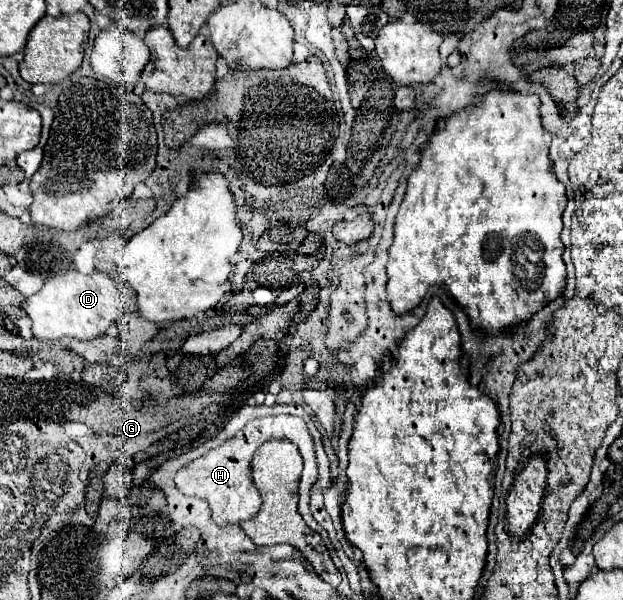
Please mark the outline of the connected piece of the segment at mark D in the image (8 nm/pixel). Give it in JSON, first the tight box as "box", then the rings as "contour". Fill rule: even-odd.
{"box":[24,268,128,338],"contour":[[[70,268],[54,274],[36,296],[30,296],[24,302],[24,310],[30,316],[32,332],[38,338],[98,338],[128,310],[128,298],[120,294],[118,284],[108,274],[94,272],[84,276],[76,268]]]}

